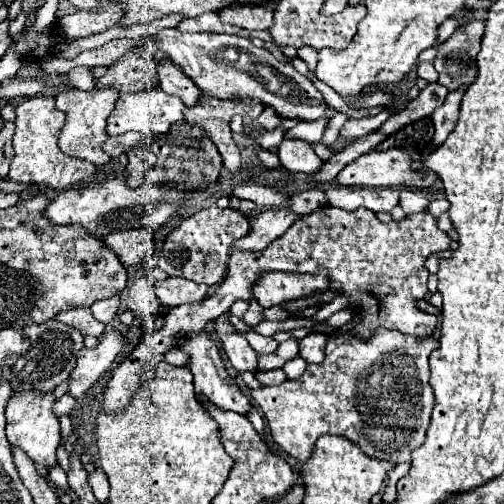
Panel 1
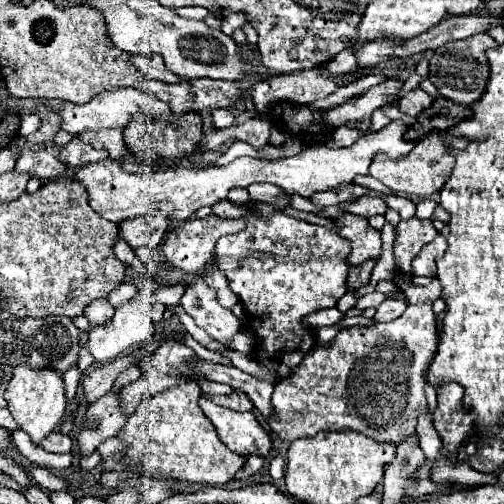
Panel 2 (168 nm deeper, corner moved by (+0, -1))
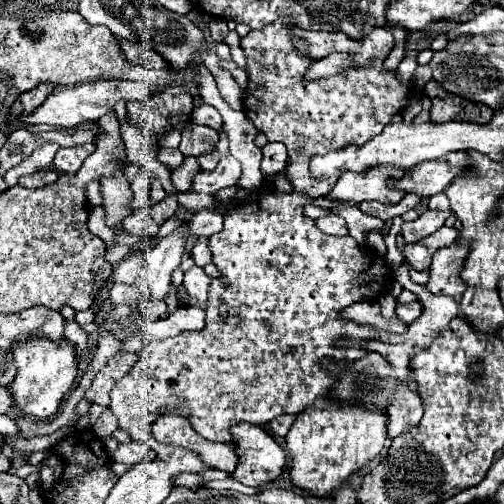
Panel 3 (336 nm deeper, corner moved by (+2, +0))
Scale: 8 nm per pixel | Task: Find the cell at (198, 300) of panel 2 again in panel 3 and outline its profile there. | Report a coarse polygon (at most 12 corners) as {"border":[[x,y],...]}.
{"border":[[198,265],[184,273],[190,303],[206,305],[212,279]]}

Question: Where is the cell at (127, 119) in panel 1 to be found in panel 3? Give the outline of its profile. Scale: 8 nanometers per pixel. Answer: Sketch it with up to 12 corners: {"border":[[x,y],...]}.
{"border":[[88,81],[20,115],[26,125],[76,127],[148,95],[146,83]]}

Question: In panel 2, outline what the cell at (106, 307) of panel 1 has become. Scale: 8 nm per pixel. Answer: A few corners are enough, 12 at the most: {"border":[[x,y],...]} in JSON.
{"border":[[122,282],[108,296],[108,304],[120,308],[136,294],[132,282]]}

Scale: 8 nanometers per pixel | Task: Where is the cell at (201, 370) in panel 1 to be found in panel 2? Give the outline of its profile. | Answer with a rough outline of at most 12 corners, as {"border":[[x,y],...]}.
{"border":[[198,400],[236,454],[268,456],[272,442],[254,412]]}

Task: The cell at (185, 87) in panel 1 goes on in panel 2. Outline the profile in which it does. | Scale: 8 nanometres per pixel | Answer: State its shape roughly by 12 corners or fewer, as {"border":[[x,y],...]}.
{"border":[[136,54],[132,64],[146,76],[176,84],[172,74],[158,54]]}

